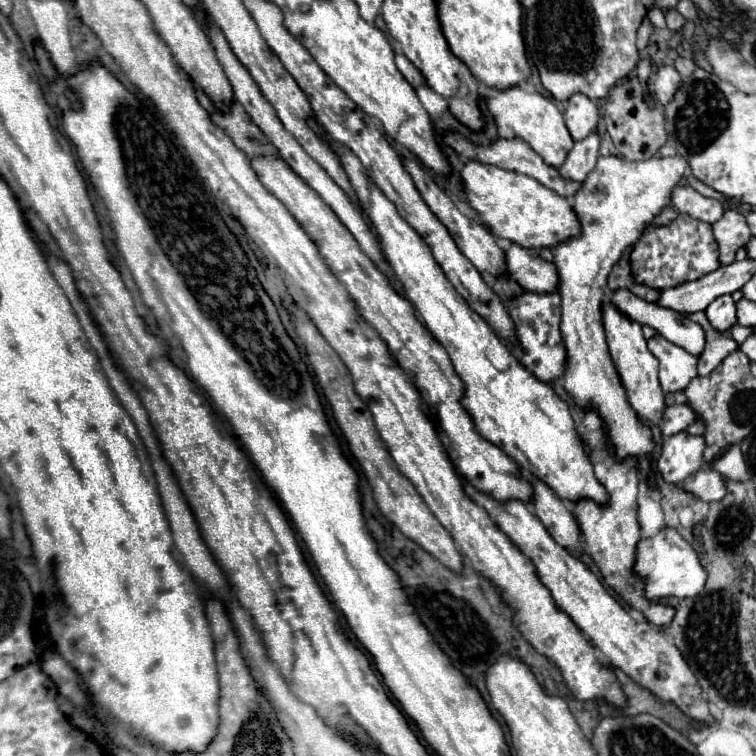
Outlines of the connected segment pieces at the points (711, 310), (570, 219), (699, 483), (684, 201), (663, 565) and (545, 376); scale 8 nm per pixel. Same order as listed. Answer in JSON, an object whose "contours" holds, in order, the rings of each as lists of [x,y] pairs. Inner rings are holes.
{"contours":[[[[722,295],[722,297],[714,299],[706,307],[706,317],[708,317],[710,325],[718,331],[728,331],[730,327],[734,327],[736,325],[736,305],[734,305],[732,297]]],[[[468,161],[462,167],[460,177],[468,205],[478,213],[480,221],[494,237],[508,239],[520,247],[542,249],[554,247],[560,239],[568,239],[568,235],[576,235],[576,215],[572,215],[572,205],[552,189],[536,183],[536,179],[476,161]]],[[[702,465],[690,481],[678,485],[682,491],[702,501],[722,501],[726,495],[726,479],[710,465]]],[[[678,185],[672,191],[670,205],[678,213],[686,213],[686,215],[690,215],[698,221],[704,221],[704,223],[714,223],[724,213],[724,207],[720,201],[708,199],[708,197],[700,195],[698,191],[694,191],[692,187],[682,187],[682,185]]],[[[664,527],[654,537],[640,539],[636,545],[636,563],[634,575],[644,579],[644,597],[648,601],[658,601],[664,597],[696,597],[706,583],[706,571],[698,561],[696,551],[686,543],[676,529]]],[[[524,291],[522,295],[508,301],[508,313],[514,321],[516,341],[520,351],[520,363],[534,373],[536,379],[552,383],[562,379],[566,369],[566,347],[560,335],[560,293],[532,293]]]]}

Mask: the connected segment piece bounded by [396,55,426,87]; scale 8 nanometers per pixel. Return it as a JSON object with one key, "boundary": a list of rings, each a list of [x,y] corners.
{"boundary":[[[396,55],[396,65],[400,69],[400,73],[406,77],[406,81],[412,85],[412,87],[420,87],[426,83],[424,75],[420,73],[420,69],[416,69],[404,55]]]}

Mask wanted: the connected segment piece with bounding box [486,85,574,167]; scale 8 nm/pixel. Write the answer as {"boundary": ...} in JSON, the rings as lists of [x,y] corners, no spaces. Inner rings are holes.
{"boundary":[[[518,85],[508,87],[498,91],[494,97],[486,97],[486,107],[494,117],[500,137],[510,139],[512,135],[516,135],[524,139],[546,163],[552,163],[552,167],[560,167],[560,163],[564,163],[564,155],[568,155],[568,151],[574,147],[574,141],[564,125],[562,113],[550,99],[540,93],[528,93],[524,87]]]}

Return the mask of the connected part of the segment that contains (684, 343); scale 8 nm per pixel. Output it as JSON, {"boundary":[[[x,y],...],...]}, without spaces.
{"boundary":[[[620,289],[614,293],[612,303],[630,319],[638,321],[640,325],[648,325],[656,329],[664,339],[672,341],[674,345],[686,349],[692,355],[700,355],[704,351],[704,329],[690,321],[686,315],[660,307],[658,303],[648,303],[628,289]]]}

